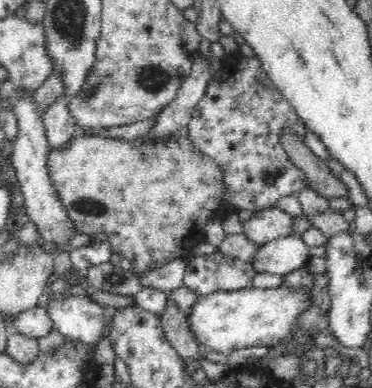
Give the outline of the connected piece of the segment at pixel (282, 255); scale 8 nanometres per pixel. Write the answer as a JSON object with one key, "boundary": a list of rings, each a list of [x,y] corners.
{"boundary":[[[301,236],[275,237],[259,247],[252,264],[256,272],[286,276],[291,271],[303,268],[310,256],[310,247]]]}

